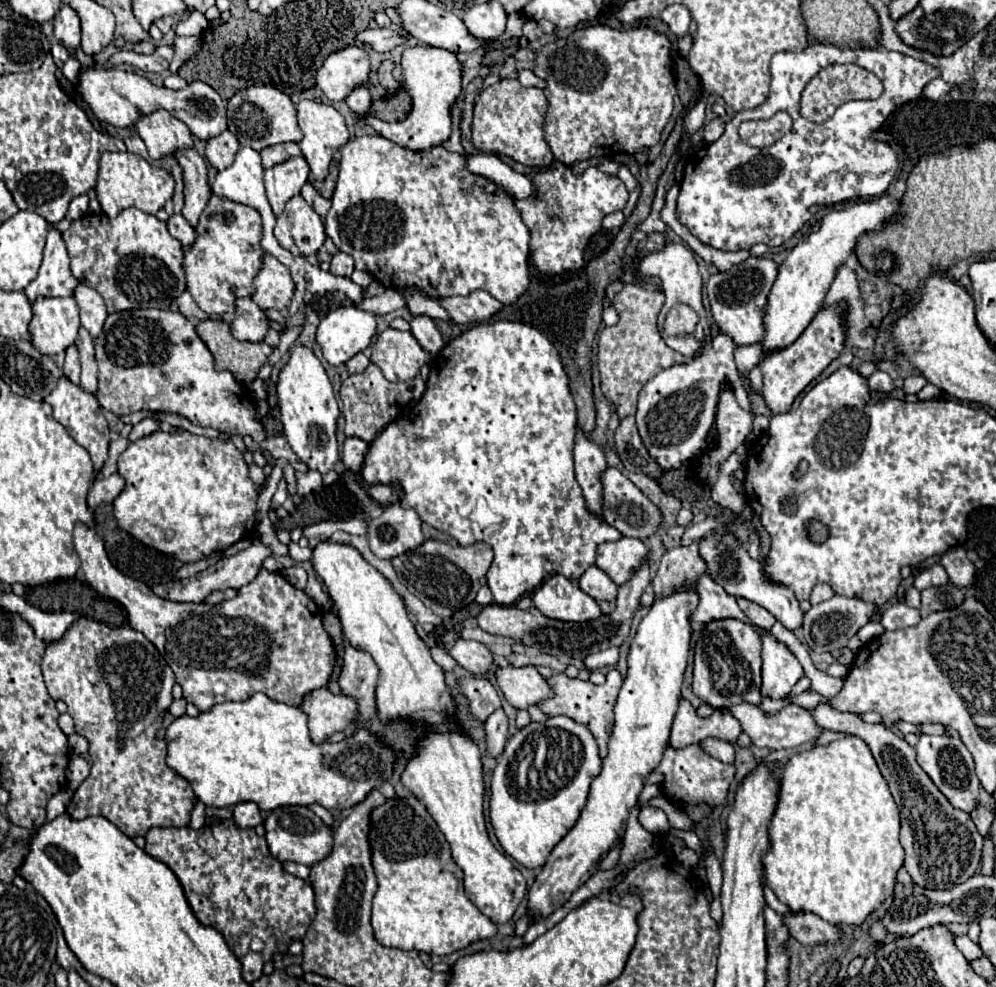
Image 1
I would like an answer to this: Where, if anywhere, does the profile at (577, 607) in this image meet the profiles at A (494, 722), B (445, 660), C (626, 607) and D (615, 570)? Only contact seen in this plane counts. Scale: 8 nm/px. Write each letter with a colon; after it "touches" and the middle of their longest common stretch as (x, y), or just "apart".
A: apart
B: apart
C: touches (562, 619)
D: apart

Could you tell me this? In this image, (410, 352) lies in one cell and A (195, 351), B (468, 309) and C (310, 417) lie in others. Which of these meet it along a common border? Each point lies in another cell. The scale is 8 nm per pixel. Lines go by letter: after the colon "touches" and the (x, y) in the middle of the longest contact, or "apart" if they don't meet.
A: apart
B: apart
C: apart

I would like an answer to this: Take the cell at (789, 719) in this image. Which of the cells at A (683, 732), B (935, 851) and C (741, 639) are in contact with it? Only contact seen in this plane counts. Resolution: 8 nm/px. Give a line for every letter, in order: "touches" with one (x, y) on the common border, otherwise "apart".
A: touches (734, 717)
B: touches (815, 720)
C: touches (743, 701)

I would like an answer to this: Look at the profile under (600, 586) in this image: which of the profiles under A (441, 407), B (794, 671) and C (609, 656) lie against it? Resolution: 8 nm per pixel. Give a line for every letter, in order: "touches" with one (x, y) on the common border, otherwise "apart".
A: touches (584, 571)
B: apart
C: apart

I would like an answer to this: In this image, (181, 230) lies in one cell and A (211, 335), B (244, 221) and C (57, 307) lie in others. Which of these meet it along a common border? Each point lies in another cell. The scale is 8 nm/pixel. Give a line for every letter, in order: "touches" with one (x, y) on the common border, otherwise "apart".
A: apart
B: touches (194, 239)
C: apart

